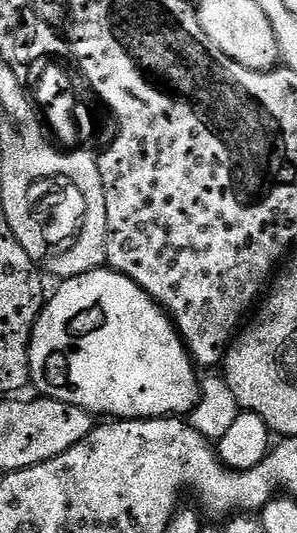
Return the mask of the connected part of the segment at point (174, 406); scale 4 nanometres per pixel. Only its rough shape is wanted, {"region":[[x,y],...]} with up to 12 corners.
{"region":[[119,271],[57,284],[30,338],[41,398],[189,416],[200,375]]}

